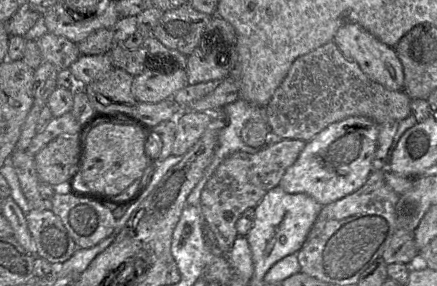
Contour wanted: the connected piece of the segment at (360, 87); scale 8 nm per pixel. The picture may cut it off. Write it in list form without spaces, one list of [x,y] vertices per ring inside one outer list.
[[[332,41],[297,58],[265,108],[269,127],[274,135],[305,142],[313,139],[330,124],[348,117],[364,116],[372,119],[379,128],[373,169],[388,171],[391,155],[396,148],[392,141],[400,122],[412,114],[411,100],[404,90],[389,90],[372,80],[356,62],[347,59]]]

